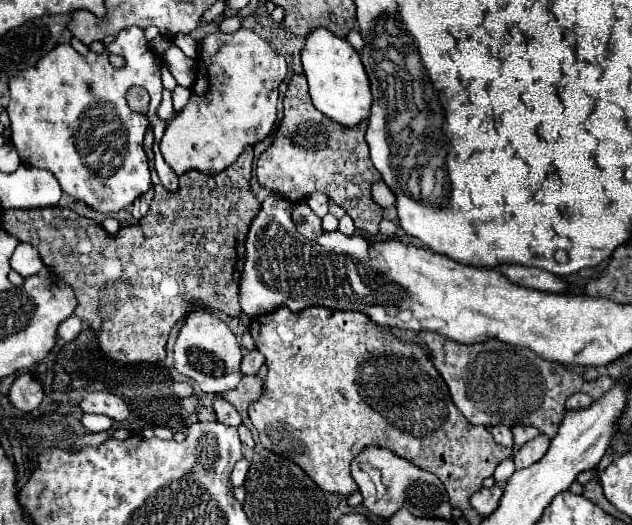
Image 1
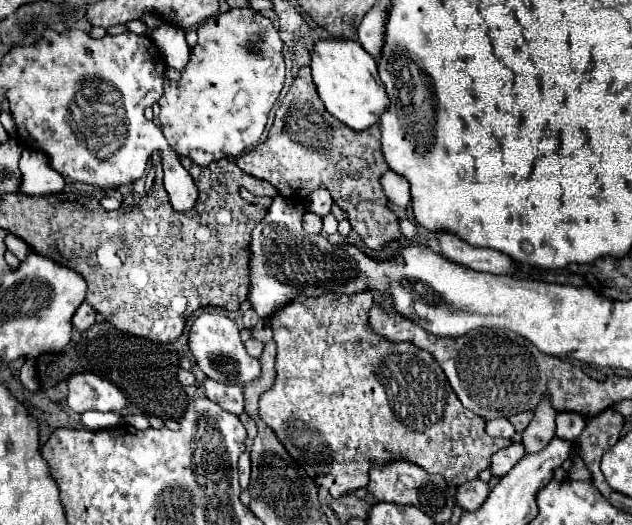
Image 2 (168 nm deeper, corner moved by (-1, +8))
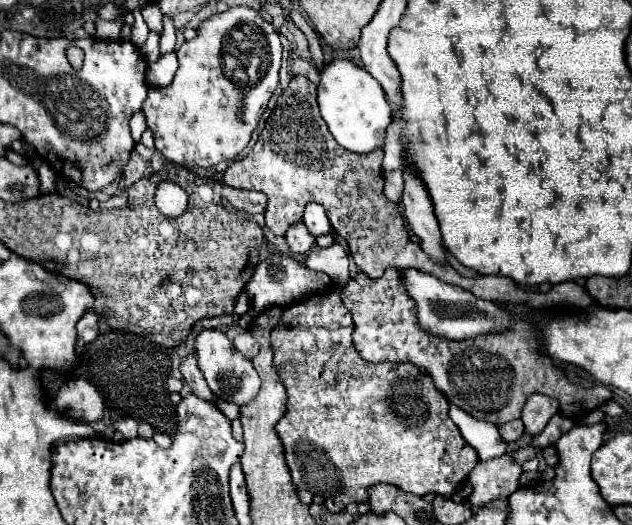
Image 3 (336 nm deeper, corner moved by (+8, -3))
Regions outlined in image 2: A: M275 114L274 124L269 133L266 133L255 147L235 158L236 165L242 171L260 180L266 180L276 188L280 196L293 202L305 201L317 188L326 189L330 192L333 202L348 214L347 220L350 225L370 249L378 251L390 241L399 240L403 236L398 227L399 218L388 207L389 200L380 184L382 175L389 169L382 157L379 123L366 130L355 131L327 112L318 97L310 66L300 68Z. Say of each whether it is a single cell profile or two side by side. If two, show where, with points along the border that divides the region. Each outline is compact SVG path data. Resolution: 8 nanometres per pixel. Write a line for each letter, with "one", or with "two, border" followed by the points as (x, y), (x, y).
A: one

